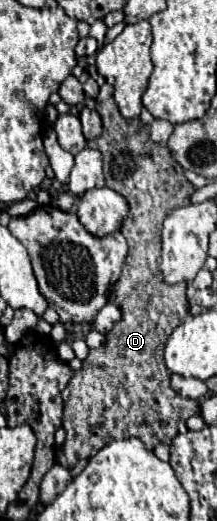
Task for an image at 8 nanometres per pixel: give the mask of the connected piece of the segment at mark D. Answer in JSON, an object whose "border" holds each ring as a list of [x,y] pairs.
{"border":[[[103,84],[99,90],[97,112],[103,118],[103,134],[87,146],[97,148],[103,154],[107,186],[117,190],[129,202],[129,214],[121,226],[121,234],[129,244],[129,254],[123,274],[111,292],[111,302],[117,302],[123,318],[107,334],[107,344],[89,352],[83,368],[73,374],[69,386],[63,390],[63,428],[67,440],[57,454],[57,462],[67,468],[75,466],[79,454],[91,458],[109,444],[109,438],[119,440],[125,438],[125,434],[127,438],[139,438],[149,450],[157,446],[157,436],[159,442],[169,444],[173,436],[179,434],[179,426],[185,424],[183,418],[187,420],[201,414],[195,400],[181,398],[169,386],[171,374],[163,360],[163,348],[173,328],[177,328],[189,314],[189,304],[185,298],[185,284],[165,286],[159,270],[161,222],[171,210],[187,206],[195,188],[187,182],[183,168],[177,166],[169,150],[149,138],[149,126],[139,118],[121,118],[109,84]]]}

